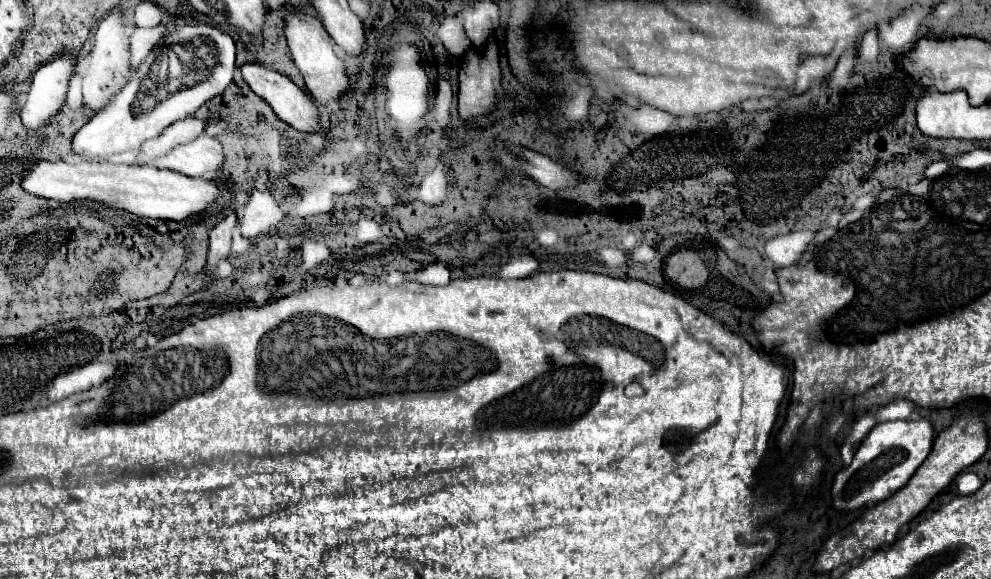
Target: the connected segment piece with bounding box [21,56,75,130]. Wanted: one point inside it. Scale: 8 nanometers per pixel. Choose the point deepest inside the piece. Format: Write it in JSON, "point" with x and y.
{"point":[48,88]}

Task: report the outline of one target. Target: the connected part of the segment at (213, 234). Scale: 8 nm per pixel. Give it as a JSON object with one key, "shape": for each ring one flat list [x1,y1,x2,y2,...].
{"shape":[[231,210,211,232,209,232,209,262,207,262,207,272,213,272,217,262,229,256,231,248,231,228,237,222,237,214]]}

